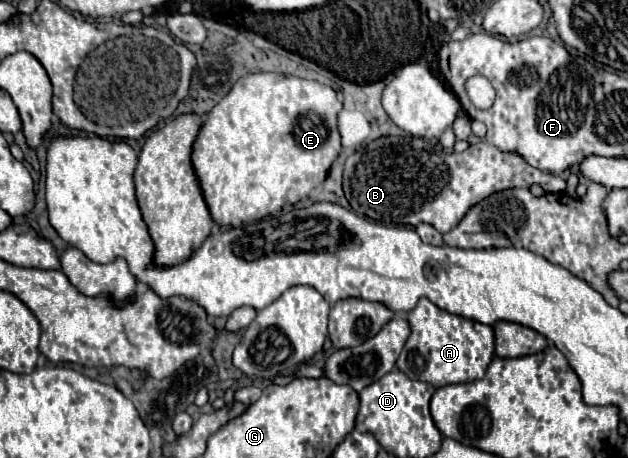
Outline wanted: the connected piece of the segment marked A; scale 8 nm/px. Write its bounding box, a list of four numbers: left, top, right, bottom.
[397,298,495,388]

